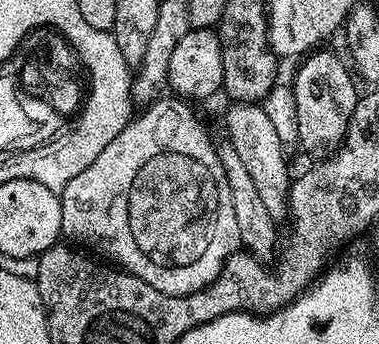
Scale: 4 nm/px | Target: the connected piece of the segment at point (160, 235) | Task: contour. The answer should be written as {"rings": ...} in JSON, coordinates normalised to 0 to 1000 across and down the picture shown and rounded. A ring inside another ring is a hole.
{"rings":[[[441,282],[401,297],[369,343],[367,334],[348,340],[335,366],[277,419],[256,465],[172,535],[156,564],[164,689],[179,706],[232,715],[219,718],[232,730],[264,727],[274,753],[383,814],[383,826],[404,826],[414,849],[504,855],[512,843],[538,843],[578,802],[588,762],[633,724],[636,706],[594,488],[583,488],[570,422],[557,419],[491,294]]]}

